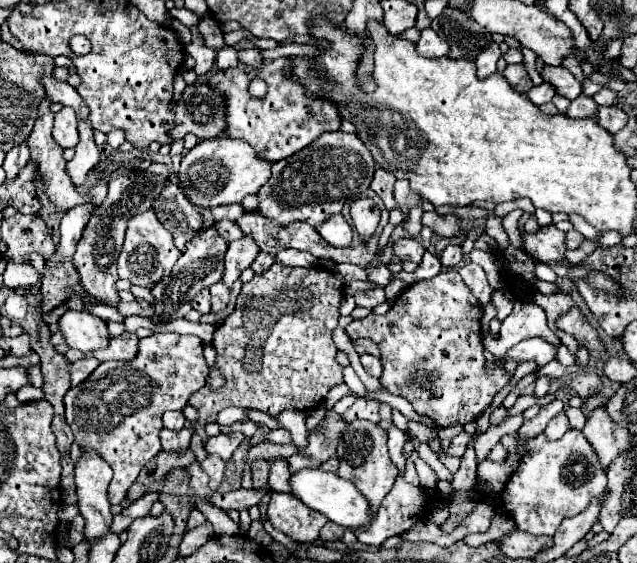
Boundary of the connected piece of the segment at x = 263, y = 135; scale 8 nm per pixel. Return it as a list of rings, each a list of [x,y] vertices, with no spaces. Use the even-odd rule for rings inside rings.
[[[292,58],[278,60],[262,60],[260,68],[250,70],[244,62],[228,70],[216,70],[208,78],[208,86],[218,90],[226,100],[226,130],[224,134],[230,138],[246,140],[262,160],[278,162],[306,148],[310,142],[318,140],[324,132],[340,130],[342,116],[338,114],[338,106],[328,102],[326,98],[316,98],[308,94],[308,90],[300,84],[296,76],[288,76],[286,72],[292,66]],[[252,78],[262,78],[268,82],[268,94],[264,100],[254,100],[248,94],[248,84]]]

